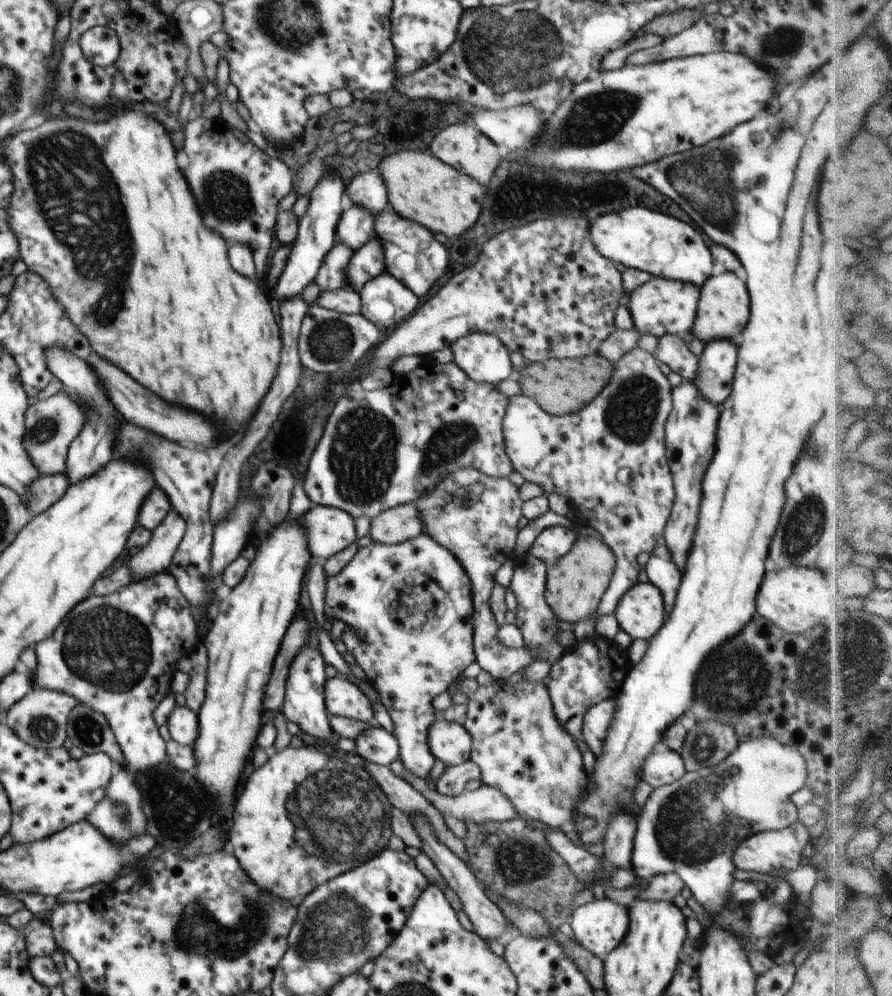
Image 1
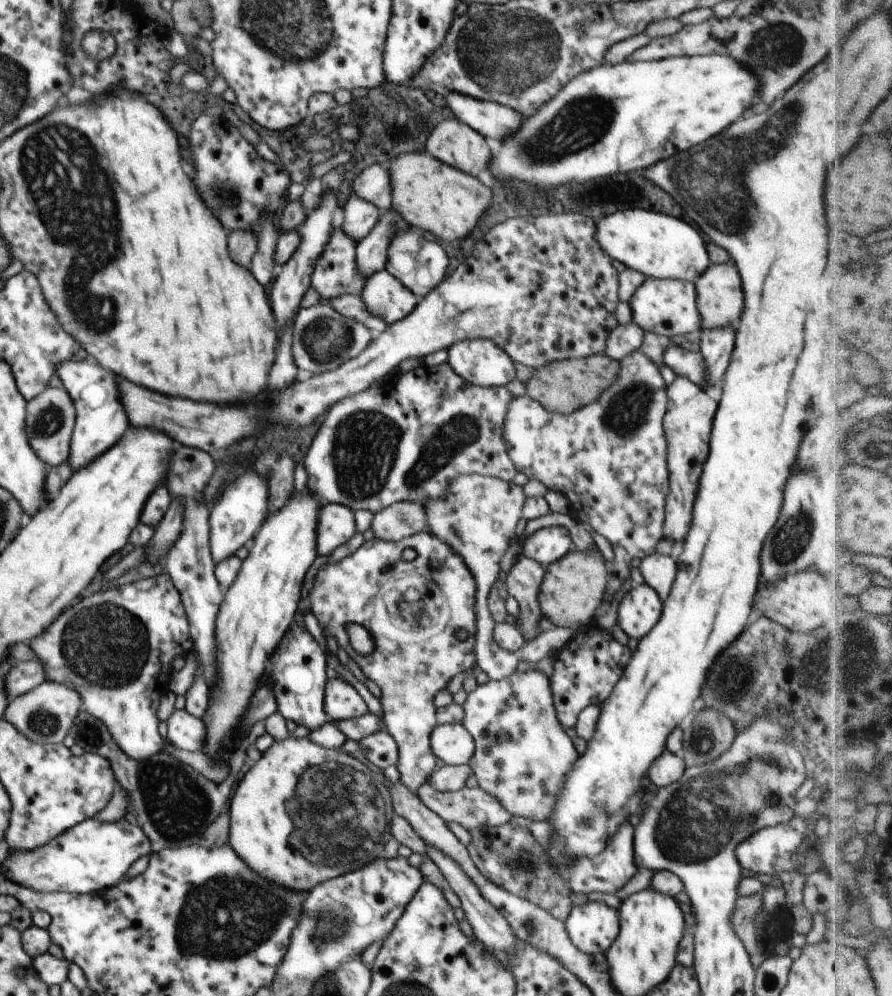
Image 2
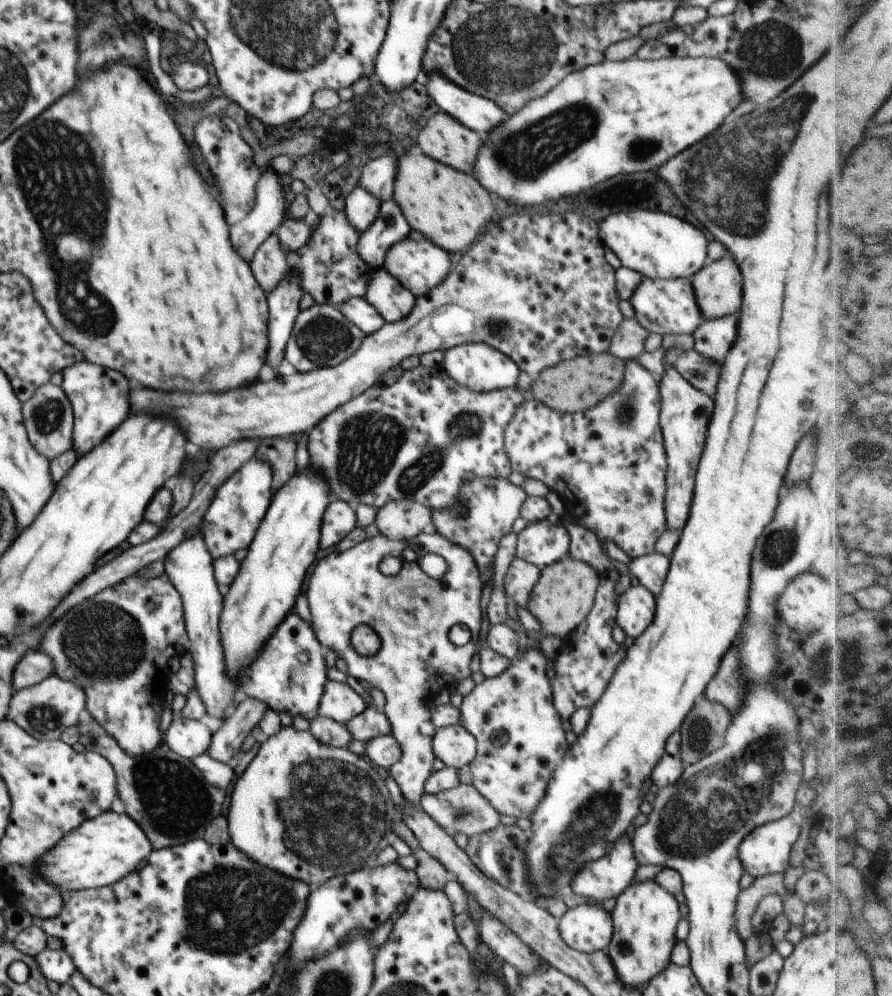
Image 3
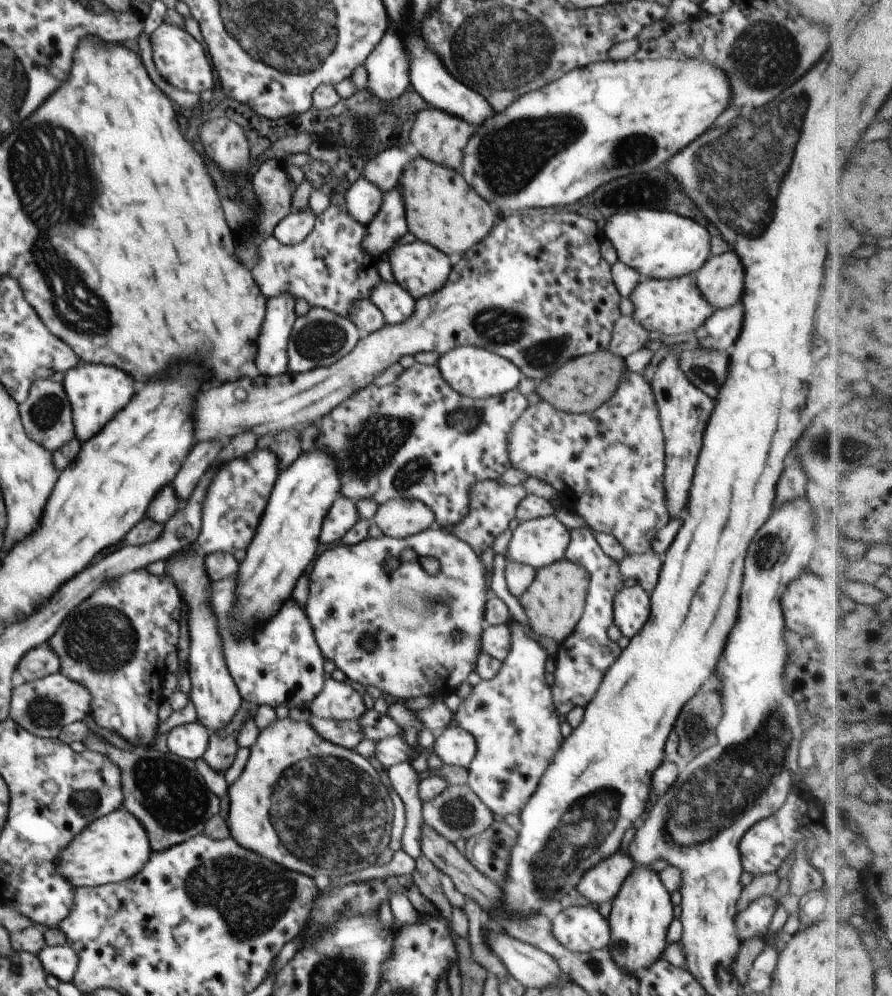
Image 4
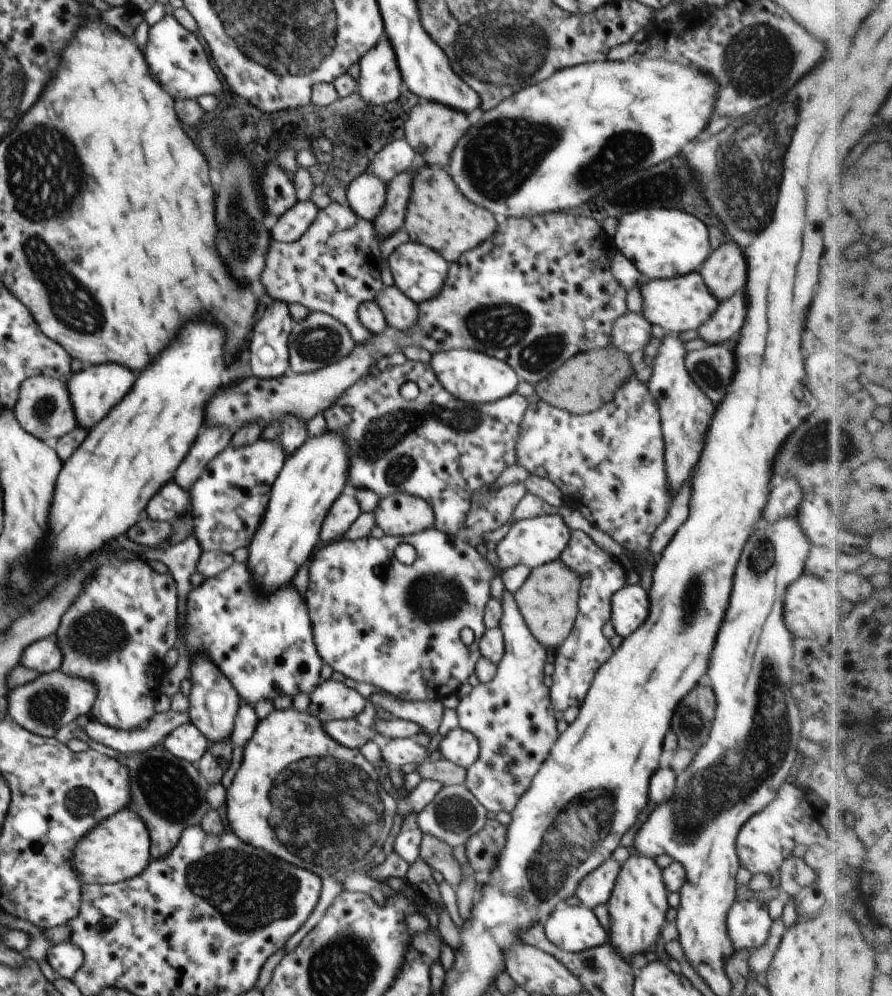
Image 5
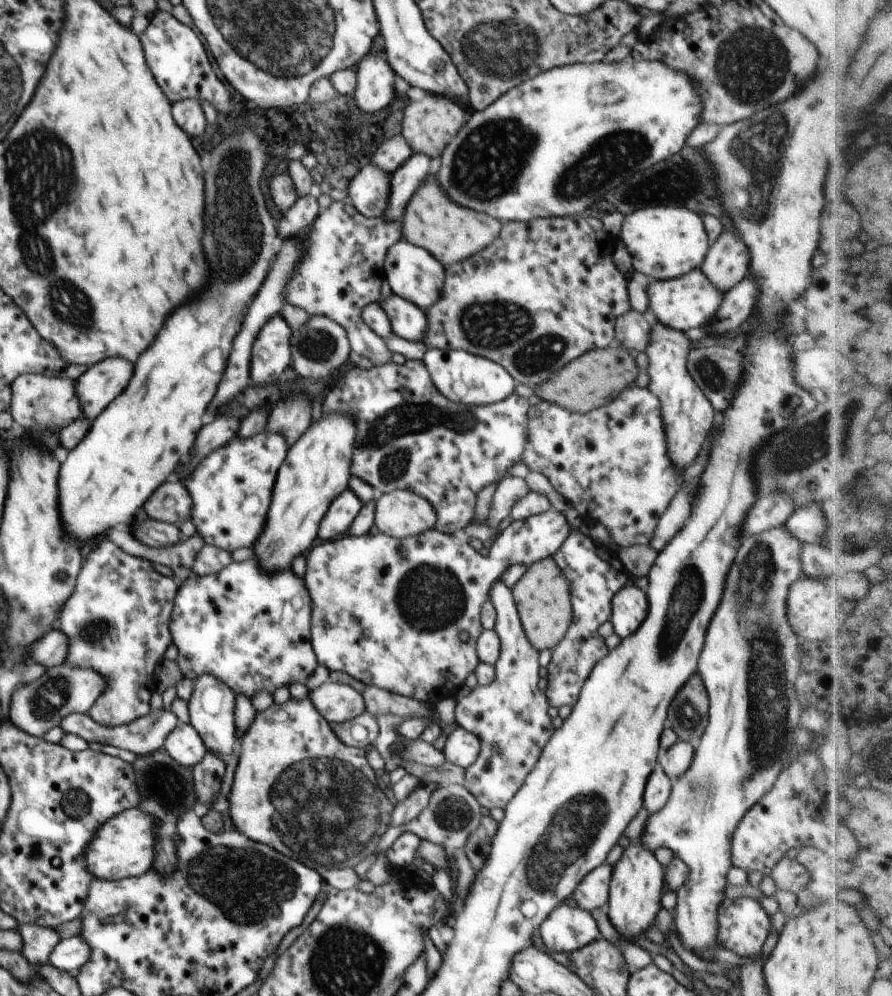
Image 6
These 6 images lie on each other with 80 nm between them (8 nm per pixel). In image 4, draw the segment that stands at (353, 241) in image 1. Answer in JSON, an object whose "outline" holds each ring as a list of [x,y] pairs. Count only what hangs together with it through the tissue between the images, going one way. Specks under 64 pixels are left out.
{"outline":[[[360,177],[345,194],[345,211],[366,227],[380,210],[383,194],[377,186]]]}

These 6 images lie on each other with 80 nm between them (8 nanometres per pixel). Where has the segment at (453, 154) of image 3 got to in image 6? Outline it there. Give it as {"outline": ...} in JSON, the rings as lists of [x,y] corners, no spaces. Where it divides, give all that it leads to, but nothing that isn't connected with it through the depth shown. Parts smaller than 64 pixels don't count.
{"outline":[[[426,92],[425,97],[418,102],[410,102],[404,110],[402,120],[402,135],[413,152],[425,153],[430,158],[440,158],[446,144],[458,134],[462,124],[469,116],[469,109],[460,108],[456,101],[452,101],[442,94],[430,94]]]}

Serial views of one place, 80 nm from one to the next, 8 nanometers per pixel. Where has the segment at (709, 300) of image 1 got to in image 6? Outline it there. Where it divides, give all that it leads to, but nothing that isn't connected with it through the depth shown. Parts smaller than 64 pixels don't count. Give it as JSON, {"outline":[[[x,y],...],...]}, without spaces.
{"outline":[[[722,230],[720,238],[711,242],[701,270],[720,292],[732,290],[748,274],[748,248],[736,232]]]}

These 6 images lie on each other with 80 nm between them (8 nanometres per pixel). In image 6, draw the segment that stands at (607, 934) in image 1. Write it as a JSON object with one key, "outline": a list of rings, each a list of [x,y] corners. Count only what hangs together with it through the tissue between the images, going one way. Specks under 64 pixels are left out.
{"outline":[[[564,903],[550,912],[536,935],[547,949],[568,954],[601,937],[591,913]]]}

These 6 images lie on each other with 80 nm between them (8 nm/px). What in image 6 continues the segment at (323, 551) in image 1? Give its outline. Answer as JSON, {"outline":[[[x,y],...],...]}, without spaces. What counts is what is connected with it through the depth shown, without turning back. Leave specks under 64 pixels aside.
{"outline":[[[351,489],[344,490],[326,510],[324,520],[318,526],[318,537],[330,541],[344,534],[350,529],[362,506],[363,503]]]}

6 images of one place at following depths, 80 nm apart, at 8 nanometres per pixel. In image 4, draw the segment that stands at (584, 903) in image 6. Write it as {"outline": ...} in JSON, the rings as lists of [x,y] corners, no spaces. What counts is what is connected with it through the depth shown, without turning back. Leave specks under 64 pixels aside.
{"outline":[[[618,850],[587,870],[578,881],[575,890],[593,906],[613,900],[635,866],[636,862],[629,854]]]}

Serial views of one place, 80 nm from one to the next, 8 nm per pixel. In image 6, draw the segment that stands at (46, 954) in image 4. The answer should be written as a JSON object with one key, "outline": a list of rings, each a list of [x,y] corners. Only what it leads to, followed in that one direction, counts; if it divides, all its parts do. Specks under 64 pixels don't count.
{"outline":[[[74,936],[59,942],[50,954],[49,962],[55,968],[76,976],[80,968],[90,960],[90,956],[92,952],[88,944],[80,936]]]}

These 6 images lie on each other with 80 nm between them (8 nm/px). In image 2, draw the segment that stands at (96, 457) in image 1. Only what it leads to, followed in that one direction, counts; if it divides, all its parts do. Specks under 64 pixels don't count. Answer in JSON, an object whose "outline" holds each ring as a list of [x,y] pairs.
{"outline":[[[76,359],[61,362],[55,372],[74,401],[77,412],[71,436],[70,458],[68,458],[72,470],[76,472],[76,470],[88,466],[94,458],[98,458],[106,450],[110,450],[126,432],[128,420],[126,420],[124,408],[118,400],[115,373],[112,371],[107,371],[100,365],[89,364],[84,359]]]}

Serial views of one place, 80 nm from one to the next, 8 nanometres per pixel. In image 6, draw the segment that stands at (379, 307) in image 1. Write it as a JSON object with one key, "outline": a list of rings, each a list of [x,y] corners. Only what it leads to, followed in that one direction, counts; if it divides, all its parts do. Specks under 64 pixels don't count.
{"outline":[[[393,293],[389,298],[382,300],[381,306],[390,318],[395,335],[408,342],[423,342],[422,336],[426,332],[424,311]]]}

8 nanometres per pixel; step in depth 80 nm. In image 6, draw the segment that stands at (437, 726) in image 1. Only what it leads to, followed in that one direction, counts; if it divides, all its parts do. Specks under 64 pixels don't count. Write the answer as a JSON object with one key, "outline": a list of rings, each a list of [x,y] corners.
{"outline":[[[458,727],[448,734],[443,754],[447,762],[466,770],[478,759],[480,750],[479,737]]]}

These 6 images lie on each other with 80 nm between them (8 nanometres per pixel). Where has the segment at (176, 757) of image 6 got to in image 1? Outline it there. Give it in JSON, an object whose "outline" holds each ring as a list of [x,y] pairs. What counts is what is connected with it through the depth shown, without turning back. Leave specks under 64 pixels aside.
{"outline":[[[176,704],[171,710],[166,726],[172,739],[186,747],[192,747],[198,736],[198,715],[186,705]]]}

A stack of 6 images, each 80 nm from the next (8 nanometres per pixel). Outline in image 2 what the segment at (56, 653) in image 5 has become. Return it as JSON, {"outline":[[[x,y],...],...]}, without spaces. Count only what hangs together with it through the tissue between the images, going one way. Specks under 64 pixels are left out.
{"outline":[[[30,660],[30,662],[22,662],[20,666],[14,666],[4,678],[4,688],[6,688],[8,700],[30,692],[30,688],[36,688],[44,681],[45,674],[42,672],[42,664],[38,660]]]}

